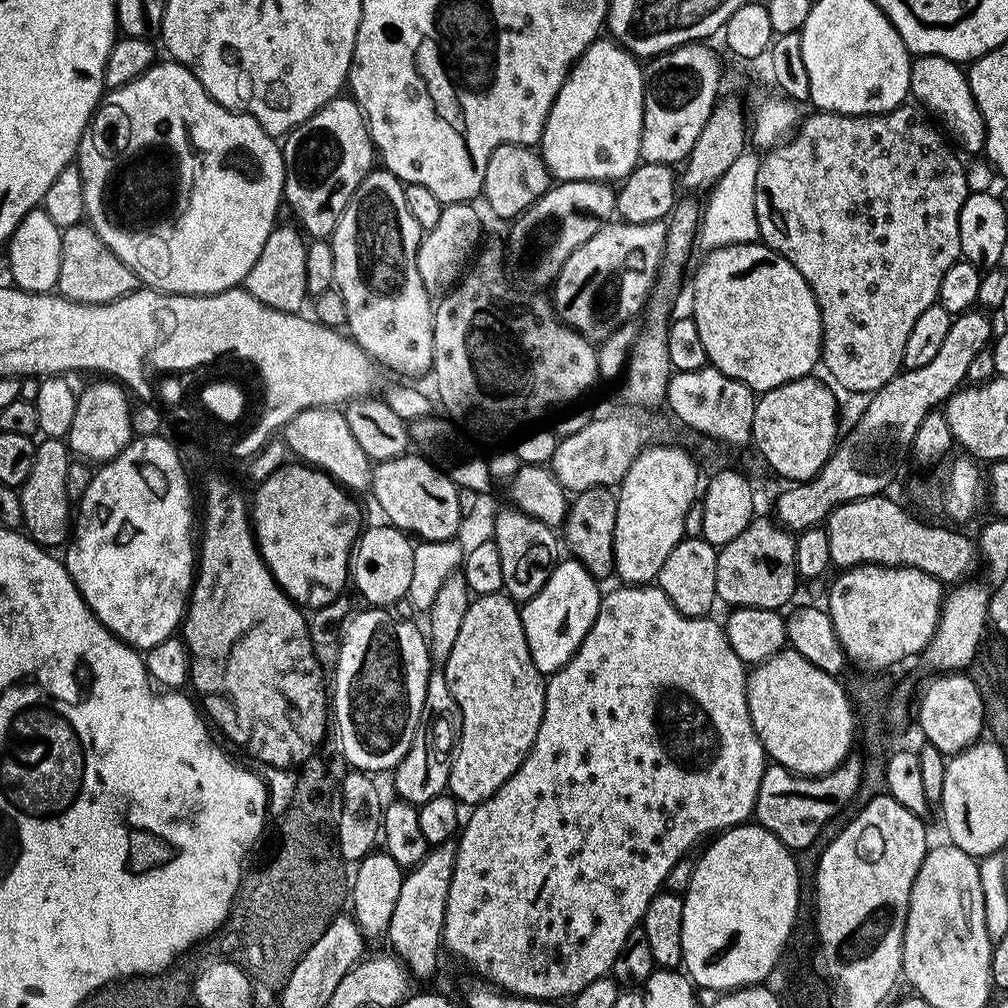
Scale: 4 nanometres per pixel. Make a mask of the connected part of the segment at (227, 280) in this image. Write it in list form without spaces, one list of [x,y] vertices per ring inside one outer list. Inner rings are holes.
[[[157,62],[126,86],[111,89],[92,116],[78,153],[84,215],[98,238],[122,258],[141,285],[167,292],[169,296],[213,296],[243,285],[250,266],[258,262],[258,254],[266,246],[266,238],[277,227],[276,211],[280,204],[282,208],[284,195],[284,153],[281,145],[258,126],[253,116],[222,107],[210,98],[191,70],[175,62],[167,63]],[[159,144],[169,148],[165,149],[174,161],[174,172],[180,175],[176,184],[178,214],[162,228],[141,235],[121,233],[103,214],[101,202],[106,183],[113,179],[119,164],[127,165],[144,148],[156,148]]]

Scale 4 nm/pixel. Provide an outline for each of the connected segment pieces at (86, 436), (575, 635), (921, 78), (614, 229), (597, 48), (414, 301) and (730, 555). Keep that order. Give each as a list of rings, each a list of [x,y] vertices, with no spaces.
[[[100,378],[97,384],[88,384],[83,389],[79,389],[74,406],[74,422],[70,422],[70,430],[66,437],[69,453],[76,452],[81,461],[107,462],[112,460],[126,446],[132,443],[134,433],[132,431],[133,405],[128,405],[130,401],[129,393],[123,384],[111,379]]]
[[[564,558],[553,568],[546,586],[534,598],[523,601],[520,608],[522,630],[526,634],[526,642],[528,643],[532,660],[540,673],[551,674],[557,672],[580,649],[580,644],[586,638],[590,626],[596,621],[596,615],[600,609],[602,588],[599,588],[596,584],[599,584],[597,577],[592,576],[586,570],[586,566],[582,566],[574,558]]]
[[[916,56],[910,70],[908,91],[911,99],[913,101],[916,99],[915,103],[925,113],[933,112],[944,123],[943,131],[949,137],[957,136],[960,140],[980,142],[984,138],[984,119],[974,102],[974,94],[968,85],[968,77],[962,68],[960,72],[960,68],[961,65],[957,61],[947,60],[941,56]]]
[[[664,220],[642,222],[641,224],[626,224],[623,222],[609,222],[598,229],[594,238],[590,238],[562,266],[558,274],[554,291],[550,300],[554,311],[573,332],[593,342],[603,342],[607,336],[614,334],[617,328],[623,328],[632,319],[639,317],[646,307],[646,301],[652,291],[656,279],[656,269],[660,266],[660,259],[664,253],[664,243],[668,225]]]
[[[604,38],[597,39],[595,44],[590,45],[589,48],[577,58],[576,63],[572,65],[572,69],[568,72],[568,77],[562,86],[562,90],[558,90],[558,94],[554,98],[554,106],[546,118],[546,126],[544,127],[543,134],[540,136],[540,143],[538,145],[538,151],[544,158],[544,165],[548,167],[548,171],[552,173],[553,177],[560,182],[565,180],[602,180],[605,182],[623,181],[624,177],[629,176],[634,171],[637,164],[641,163],[640,139],[642,138],[643,113],[644,68],[642,67],[641,61],[633,56],[631,52],[621,48],[617,43],[609,42]]]
[[[373,170],[354,190],[342,218],[332,231],[332,279],[335,291],[342,294],[348,322],[346,332],[377,365],[401,372],[401,377],[420,376],[432,367],[434,358],[433,297],[429,296],[418,272],[416,252],[420,248],[422,229],[414,222],[410,206],[406,206],[405,185],[387,170]]]
[[[754,518],[734,538],[717,551],[718,578],[716,594],[719,603],[738,608],[783,609],[783,604],[796,592],[796,536],[780,527],[775,519]]]

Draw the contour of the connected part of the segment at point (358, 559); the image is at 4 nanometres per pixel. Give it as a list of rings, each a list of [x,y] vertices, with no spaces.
[[[381,522],[361,531],[350,561],[350,580],[372,606],[392,606],[407,597],[410,578],[414,575],[414,544],[409,533]]]

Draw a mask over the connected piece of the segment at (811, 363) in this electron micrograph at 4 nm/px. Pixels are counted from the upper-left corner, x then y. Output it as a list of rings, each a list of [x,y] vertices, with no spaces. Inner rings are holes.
[[[753,242],[751,244],[726,244],[717,246],[707,253],[708,256],[700,265],[695,265],[694,271],[690,276],[690,284],[692,280],[692,309],[690,315],[692,321],[698,326],[698,334],[702,337],[702,342],[706,345],[706,354],[708,355],[708,363],[711,367],[716,368],[722,374],[726,374],[731,380],[742,382],[753,392],[759,394],[761,392],[769,392],[778,386],[782,386],[786,382],[794,382],[801,380],[804,376],[811,376],[817,370],[821,363],[820,343],[822,342],[822,318],[818,310],[818,302],[814,298],[814,294],[810,290],[810,286],[806,282],[806,278],[802,278],[802,274],[798,274],[798,270],[794,270],[794,266],[790,266],[790,262],[782,254],[778,254],[772,248],[767,248],[763,242]]]

